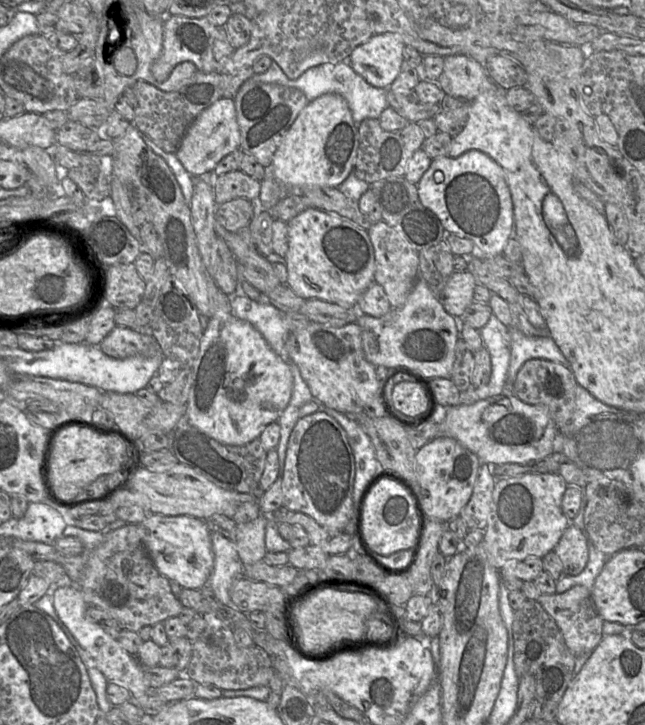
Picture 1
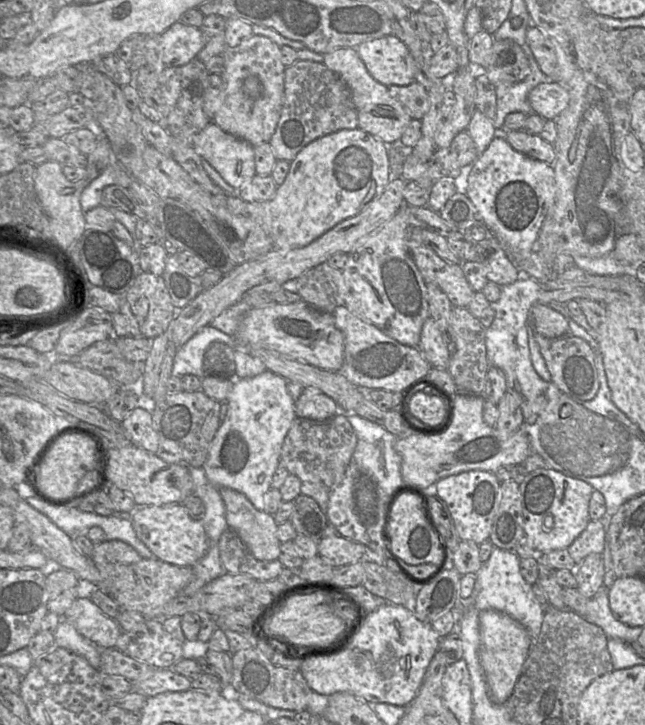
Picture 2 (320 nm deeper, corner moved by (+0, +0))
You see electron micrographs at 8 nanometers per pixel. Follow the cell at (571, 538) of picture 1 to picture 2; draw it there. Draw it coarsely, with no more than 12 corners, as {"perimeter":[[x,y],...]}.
{"perimeter":[[601,554],[576,564],[577,588],[593,598],[603,586]]}

